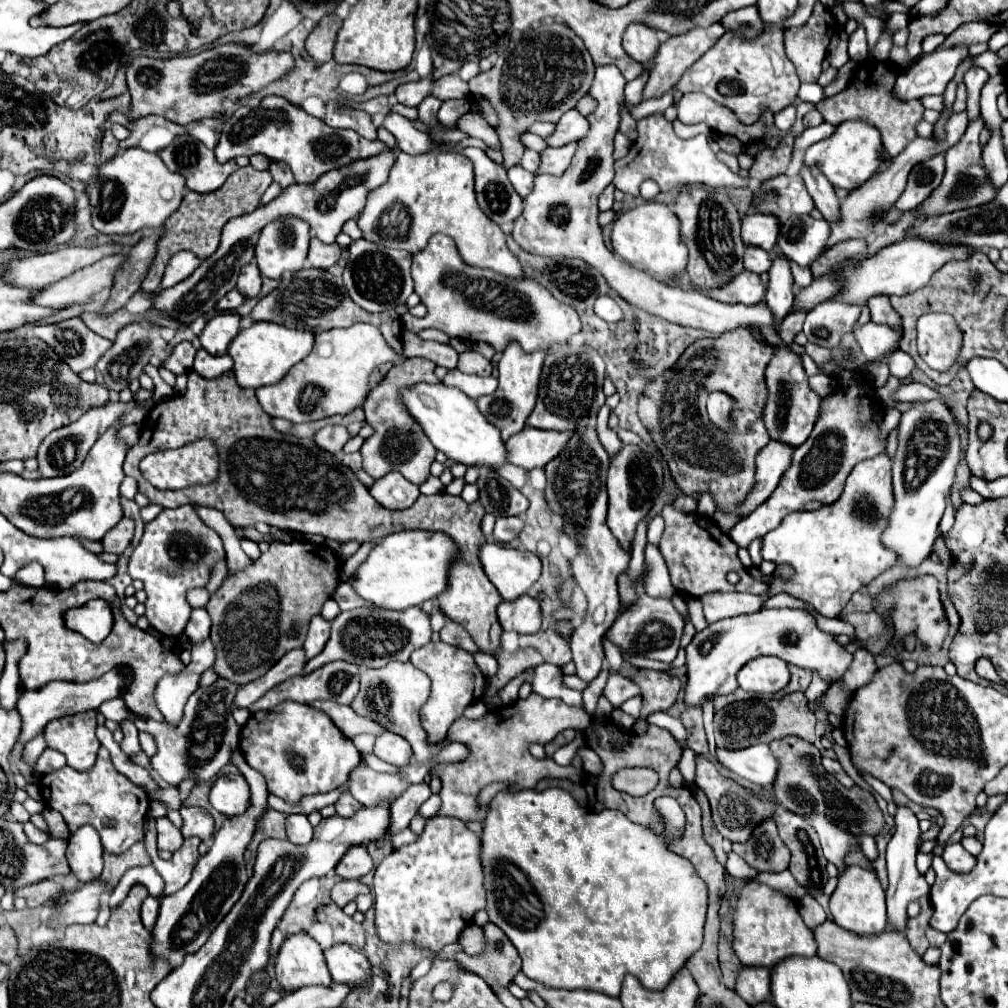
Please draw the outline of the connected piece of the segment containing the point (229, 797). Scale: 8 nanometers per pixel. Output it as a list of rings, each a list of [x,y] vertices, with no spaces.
[[[239,773],[223,775],[213,783],[209,801],[219,813],[227,817],[243,815],[249,809],[249,801],[251,801],[249,783]]]

